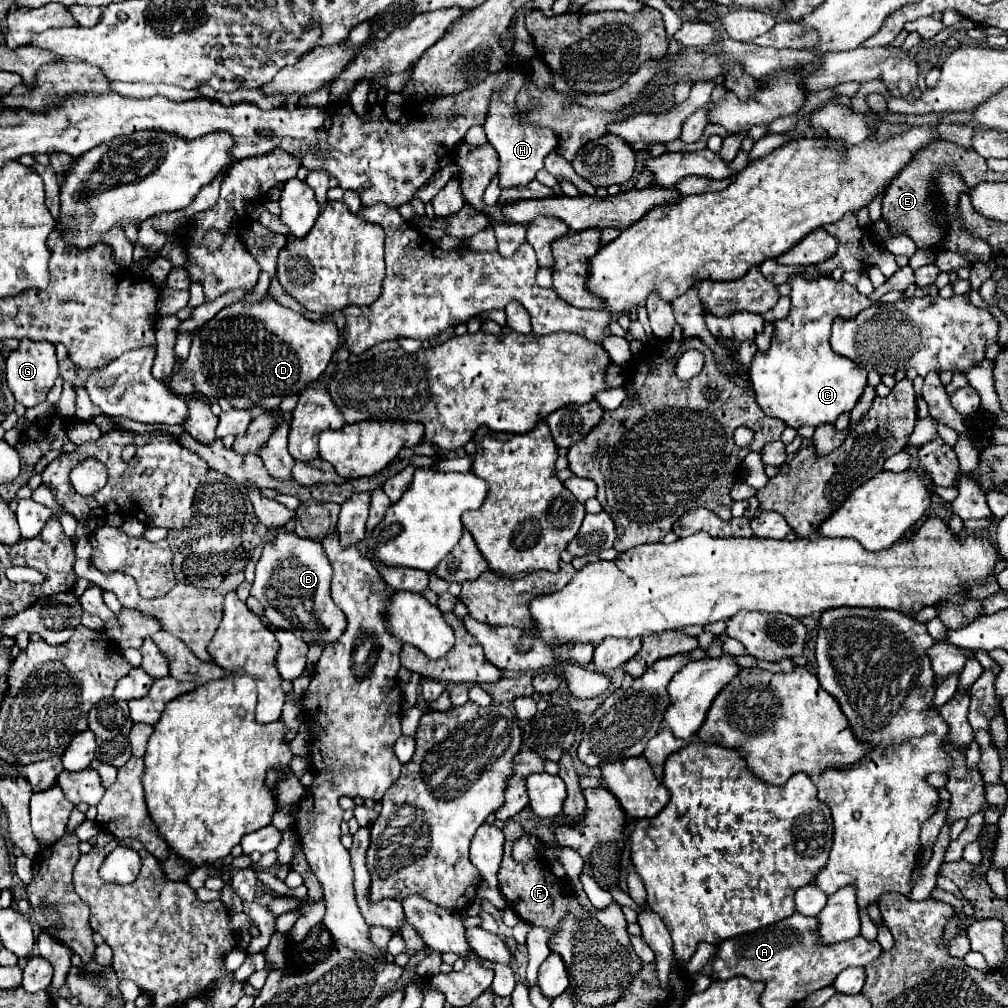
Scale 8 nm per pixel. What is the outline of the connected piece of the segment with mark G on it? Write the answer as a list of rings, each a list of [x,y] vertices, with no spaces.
[[[21,340],[19,348],[13,350],[7,358],[7,386],[11,388],[17,402],[31,408],[45,400],[47,392],[53,388],[55,380],[59,378],[59,364],[55,356],[55,344],[51,342],[33,342]]]

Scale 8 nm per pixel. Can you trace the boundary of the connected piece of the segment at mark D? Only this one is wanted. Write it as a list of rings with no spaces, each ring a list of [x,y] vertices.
[[[269,298],[255,304],[237,302],[223,308],[193,338],[189,358],[181,364],[179,372],[171,376],[169,388],[181,396],[197,392],[203,398],[225,398],[233,408],[273,410],[279,408],[283,398],[295,396],[299,390],[303,390],[303,386],[315,382],[325,372],[339,344],[341,338],[335,322],[311,322],[299,312],[293,312]]]

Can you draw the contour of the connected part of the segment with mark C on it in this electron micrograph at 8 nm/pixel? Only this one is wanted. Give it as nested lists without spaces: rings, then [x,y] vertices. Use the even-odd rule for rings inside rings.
[[[795,272],[787,284],[791,286],[791,310],[787,318],[773,324],[775,330],[769,350],[757,352],[749,366],[755,402],[767,416],[781,418],[791,428],[835,422],[839,414],[849,412],[857,404],[867,386],[867,372],[831,350],[831,322],[835,318],[855,318],[871,306],[871,300],[855,286],[845,280],[837,282],[831,276],[805,280],[801,272]]]

